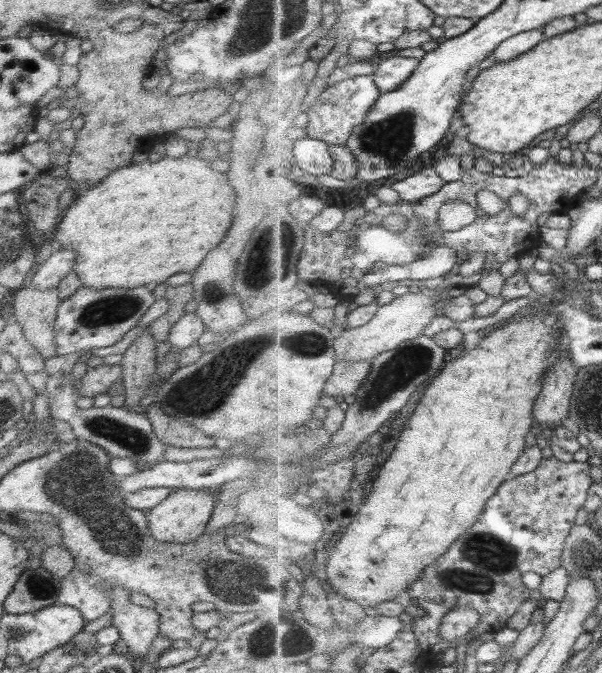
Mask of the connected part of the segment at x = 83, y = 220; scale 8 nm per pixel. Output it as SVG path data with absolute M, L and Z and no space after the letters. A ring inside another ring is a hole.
M186 155L182 156L182 158L166 158L166 156L162 156L162 160L158 160L158 162L146 162L145 160L142 161L142 164L132 163L130 166L116 169L97 184L77 194L72 204L64 210L60 217L56 230L52 234L53 245L57 247L68 247L76 251L76 263L73 269L78 273L80 281L82 281L83 286L86 288L153 287L159 283L164 283L173 274L178 274L179 272L189 272L192 274L196 268L203 267L206 254L220 244L220 240L224 238L226 230L230 228L230 224L234 220L234 216L232 216L234 204L236 204L236 192L230 186L228 176L222 174L222 172L212 170L210 168L210 162L206 162L206 160L200 157Z

